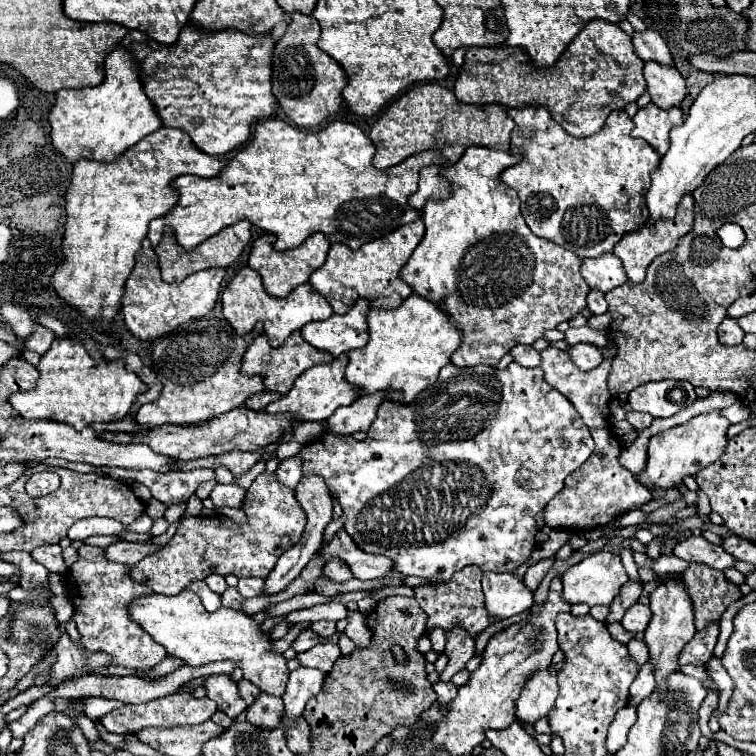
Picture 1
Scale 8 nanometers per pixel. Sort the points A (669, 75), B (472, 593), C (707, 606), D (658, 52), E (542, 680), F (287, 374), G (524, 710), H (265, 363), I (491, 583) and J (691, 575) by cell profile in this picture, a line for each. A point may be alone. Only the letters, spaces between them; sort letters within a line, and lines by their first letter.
A
B
C J
D
E G
F H
I

